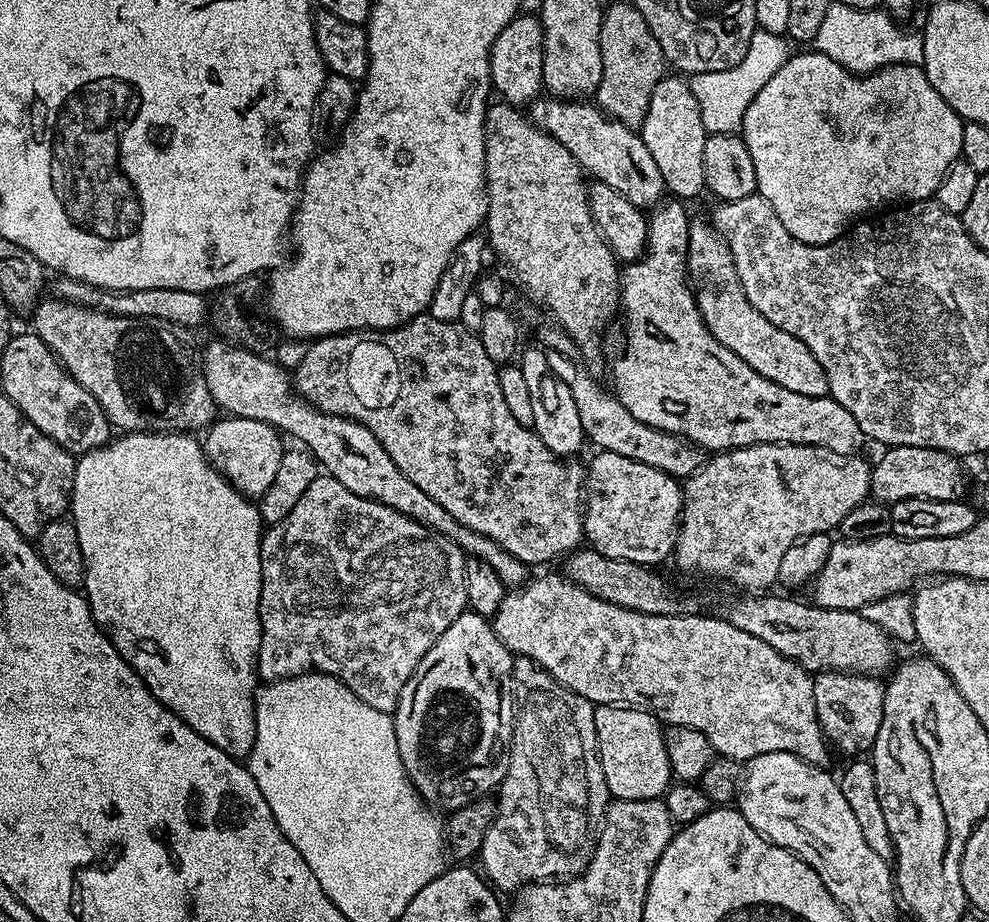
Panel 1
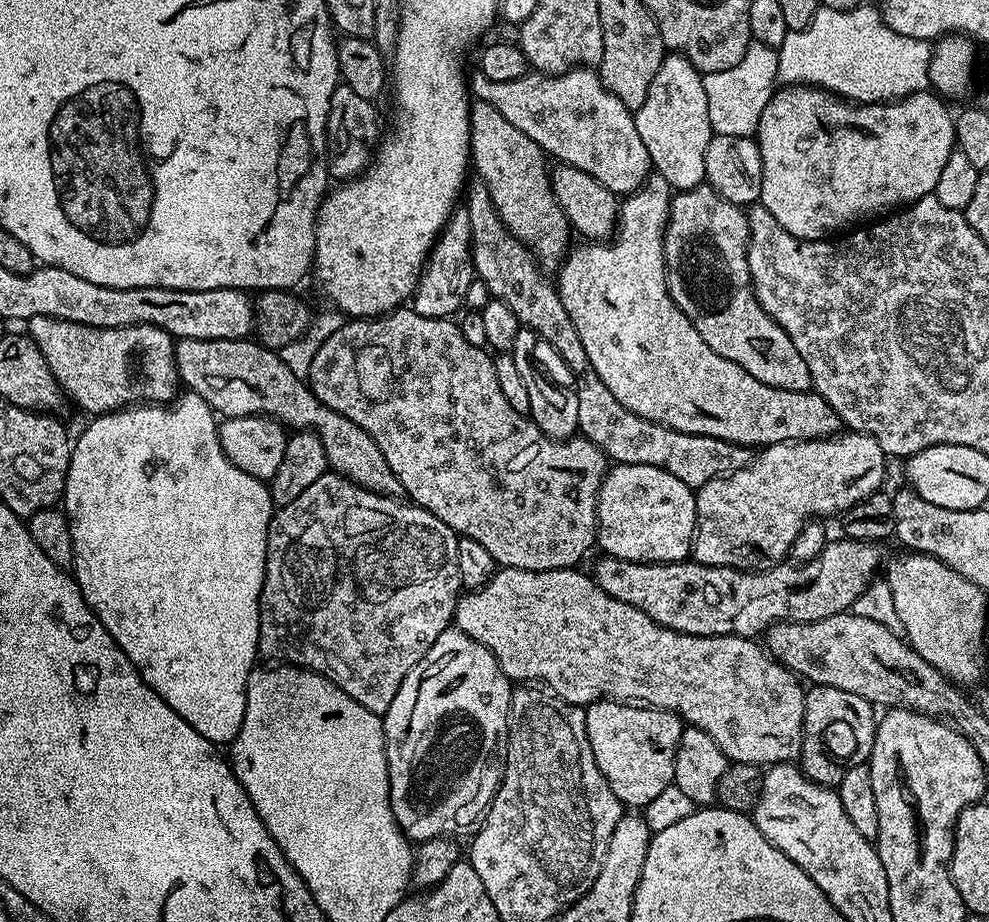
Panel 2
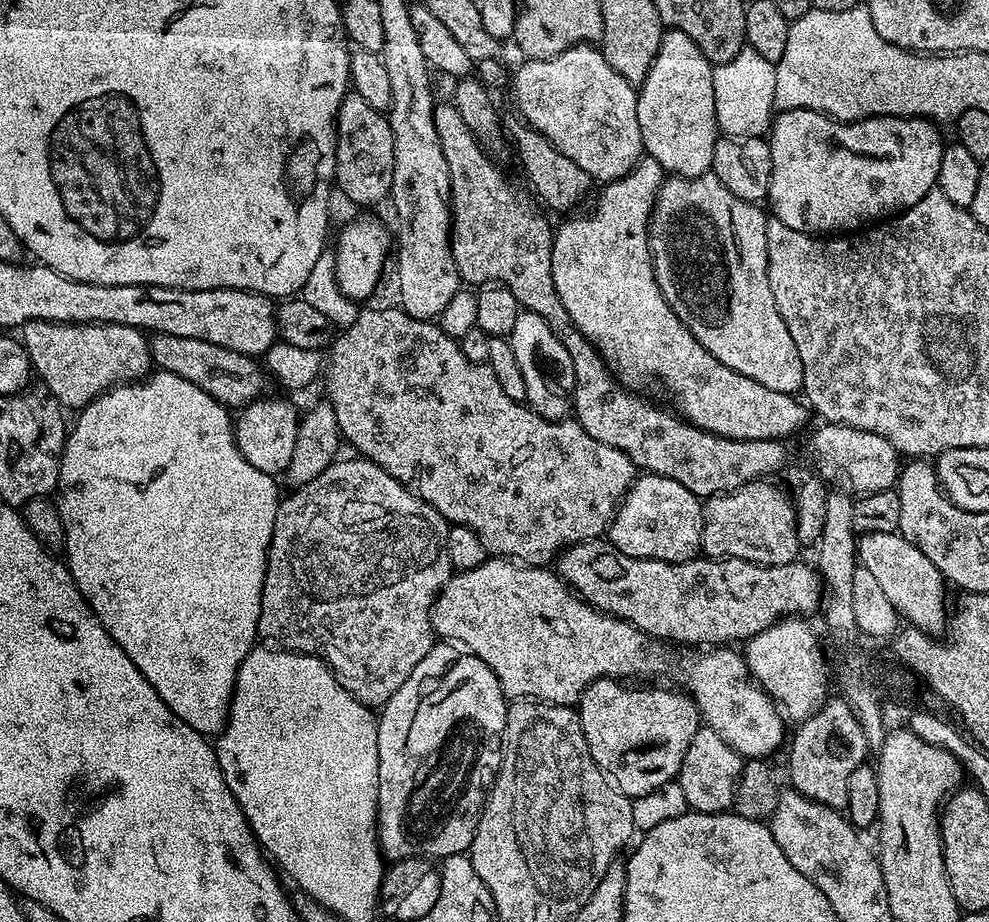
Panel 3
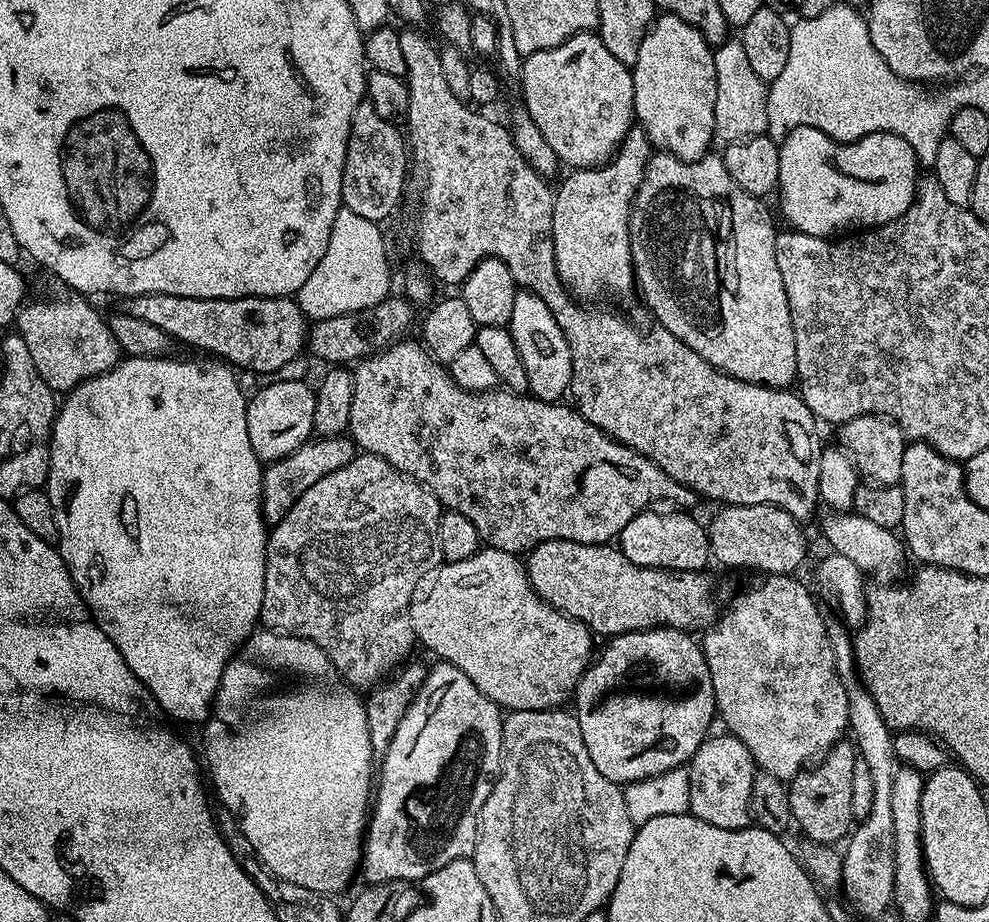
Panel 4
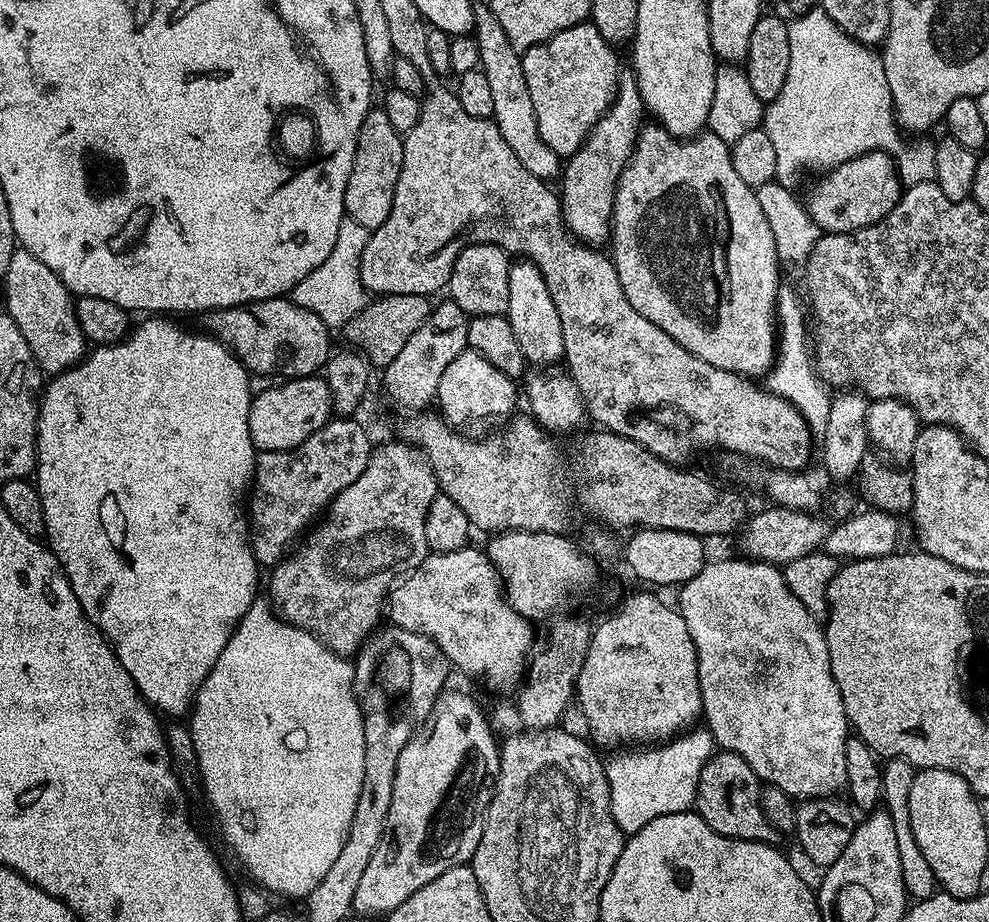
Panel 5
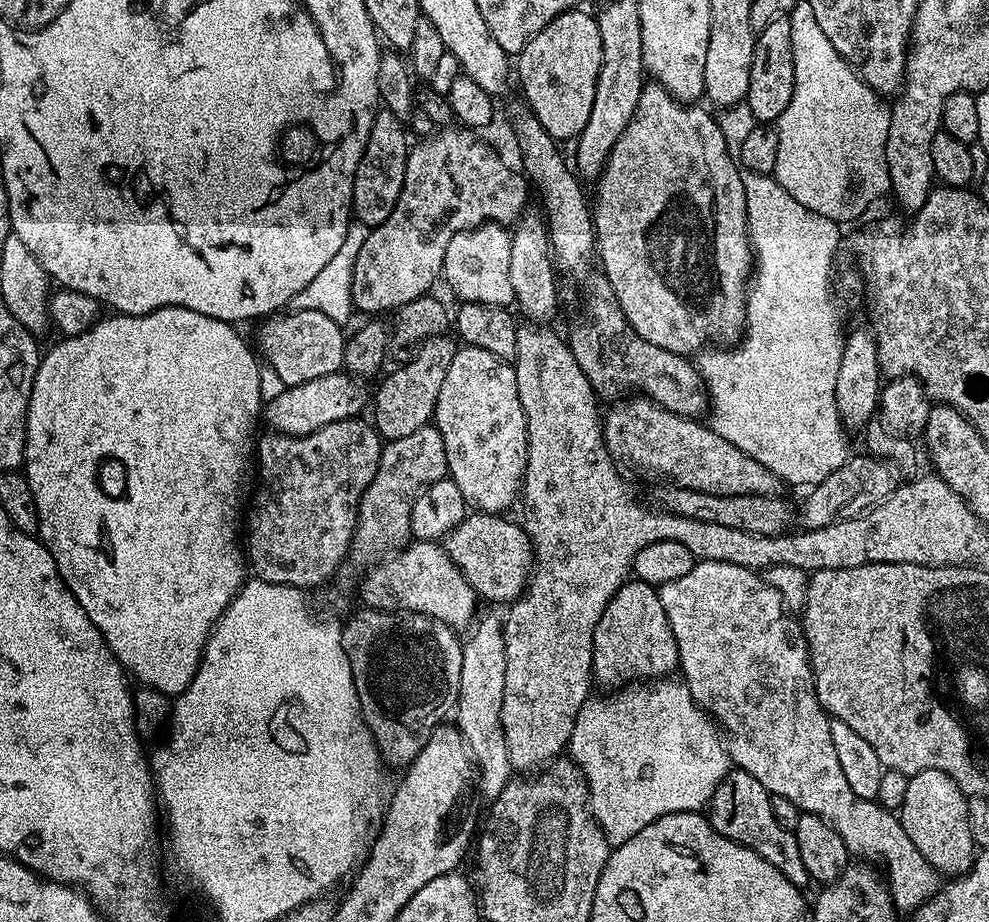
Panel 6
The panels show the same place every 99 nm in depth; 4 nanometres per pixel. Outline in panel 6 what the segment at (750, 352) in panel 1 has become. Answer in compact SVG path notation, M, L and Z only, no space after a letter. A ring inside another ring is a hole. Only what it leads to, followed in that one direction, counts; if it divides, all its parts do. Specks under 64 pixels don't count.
M645 83L642 98L638 98L638 110L634 110L634 118L630 118L626 130L622 130L614 150L604 164L604 171L595 181L596 200L594 196L594 203L591 205L592 225L596 227L594 252L598 257L598 264L604 267L603 279L610 282L620 303L622 314L626 316L626 322L630 322L632 329L646 342L654 346L662 346L662 350L670 350L679 356L692 354L692 351L695 353L713 342L720 346L732 346L743 337L744 305L748 302L748 285L754 271L754 253L752 243L748 241L746 196L742 186L741 169L734 159L734 153L726 146L726 138L720 129L719 119L715 115L711 116L707 112L709 111L707 107L704 107L705 109L696 107L700 106L674 99L658 83Z

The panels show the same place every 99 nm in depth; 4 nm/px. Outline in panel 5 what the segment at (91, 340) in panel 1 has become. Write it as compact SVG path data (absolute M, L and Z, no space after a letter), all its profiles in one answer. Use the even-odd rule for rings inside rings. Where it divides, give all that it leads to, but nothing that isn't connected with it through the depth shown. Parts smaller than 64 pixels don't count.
M17 247L2 280L3 307L8 316L14 318L18 330L22 330L22 338L26 338L26 346L30 346L30 354L34 354L41 373L59 374L76 367L86 355L86 341L83 330L78 326L73 293L69 292L58 274L54 274L46 262L38 262L38 258L25 248Z

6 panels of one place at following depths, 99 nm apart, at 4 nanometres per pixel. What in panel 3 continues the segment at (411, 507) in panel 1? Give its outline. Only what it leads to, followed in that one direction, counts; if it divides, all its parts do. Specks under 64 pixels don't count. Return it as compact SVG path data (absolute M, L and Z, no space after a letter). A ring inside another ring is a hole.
M161 332L155 333L148 340L148 349L152 352L153 365L159 371L178 374L178 378L186 378L186 382L194 382L198 390L206 390L210 398L214 398L229 409L239 410L265 395L265 369L251 356L243 356L234 350L214 346L198 338L178 338L178 334Z

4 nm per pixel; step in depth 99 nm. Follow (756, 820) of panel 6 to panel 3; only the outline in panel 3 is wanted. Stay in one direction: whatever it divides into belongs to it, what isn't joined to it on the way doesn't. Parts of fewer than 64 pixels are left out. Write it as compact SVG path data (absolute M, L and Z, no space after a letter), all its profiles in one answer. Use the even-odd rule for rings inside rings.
M702 726L690 740L690 746L686 746L686 758L682 758L682 766L678 783L682 786L682 794L686 794L686 802L693 812L727 812L733 807L736 799L736 782L740 778L742 757L722 740L712 728Z

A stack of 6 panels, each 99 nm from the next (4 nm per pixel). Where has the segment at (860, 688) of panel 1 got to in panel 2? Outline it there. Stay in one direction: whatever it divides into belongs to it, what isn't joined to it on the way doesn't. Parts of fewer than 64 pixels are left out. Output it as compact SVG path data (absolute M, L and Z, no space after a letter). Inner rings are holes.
M818 684L804 693L804 737L798 767L809 780L825 786L838 786L846 778L846 770L867 764L878 723L877 709L866 698L838 690L834 686Z

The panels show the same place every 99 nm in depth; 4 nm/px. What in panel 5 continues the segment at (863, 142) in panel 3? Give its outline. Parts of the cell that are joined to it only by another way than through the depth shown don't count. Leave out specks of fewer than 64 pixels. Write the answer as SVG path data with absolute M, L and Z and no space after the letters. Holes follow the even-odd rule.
M867 152L865 156L859 156L850 162L840 164L837 168L831 169L827 174L821 176L824 177L813 186L808 200L806 196L806 207L810 218L824 234L853 232L859 228L876 224L882 218L886 218L886 214L890 214L890 210L894 210L894 206L900 201L902 181L898 165L887 152Z

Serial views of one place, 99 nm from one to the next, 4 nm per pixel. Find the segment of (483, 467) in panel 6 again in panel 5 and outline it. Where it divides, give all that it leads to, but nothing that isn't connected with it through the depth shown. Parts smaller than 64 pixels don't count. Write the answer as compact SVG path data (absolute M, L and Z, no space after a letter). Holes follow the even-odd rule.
M466 350L446 366L442 382L438 382L436 400L439 415L443 416L458 432L465 434L488 434L493 431L495 420L504 422L517 411L517 385L498 366L486 362L482 354Z

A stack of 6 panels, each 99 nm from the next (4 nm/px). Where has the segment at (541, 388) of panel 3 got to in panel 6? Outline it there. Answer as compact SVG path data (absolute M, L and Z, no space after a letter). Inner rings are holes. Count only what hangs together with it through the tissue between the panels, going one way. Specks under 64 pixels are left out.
M525 210L518 223L511 229L512 241L510 242L510 282L514 286L516 304L525 312L525 317L536 322L548 322L556 312L556 276L557 269L554 267L552 245L548 243L548 226L545 217L539 211Z

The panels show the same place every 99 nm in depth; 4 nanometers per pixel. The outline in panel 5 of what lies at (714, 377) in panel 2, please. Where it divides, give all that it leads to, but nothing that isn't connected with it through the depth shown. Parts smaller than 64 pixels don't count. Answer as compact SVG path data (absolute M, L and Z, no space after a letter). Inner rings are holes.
M628 70L621 71L612 105L590 130L584 145L574 155L567 157L562 168L558 187L560 209L564 212L564 225L577 240L589 246L600 246L603 240L605 243L609 239L616 183L632 157L636 139L645 123L646 109L635 75Z

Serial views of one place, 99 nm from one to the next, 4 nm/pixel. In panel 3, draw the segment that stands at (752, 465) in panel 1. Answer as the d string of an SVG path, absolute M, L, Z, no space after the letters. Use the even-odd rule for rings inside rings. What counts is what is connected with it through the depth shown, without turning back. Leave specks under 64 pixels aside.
M827 422L819 425L821 428L812 436L812 460L815 471L821 480L831 482L839 486L843 491L849 494L863 494L866 492L881 492L887 488L893 487L898 480L898 453L886 438L882 438L873 432L851 428L845 424L830 424ZM757 478L751 484L743 484L733 492L722 492L719 496L707 497L704 504L704 542L702 552L708 558L742 558L746 562L755 564L791 564L797 559L796 551L802 548L800 539L796 536L796 509L787 491L779 492L772 484L767 484L767 479Z

